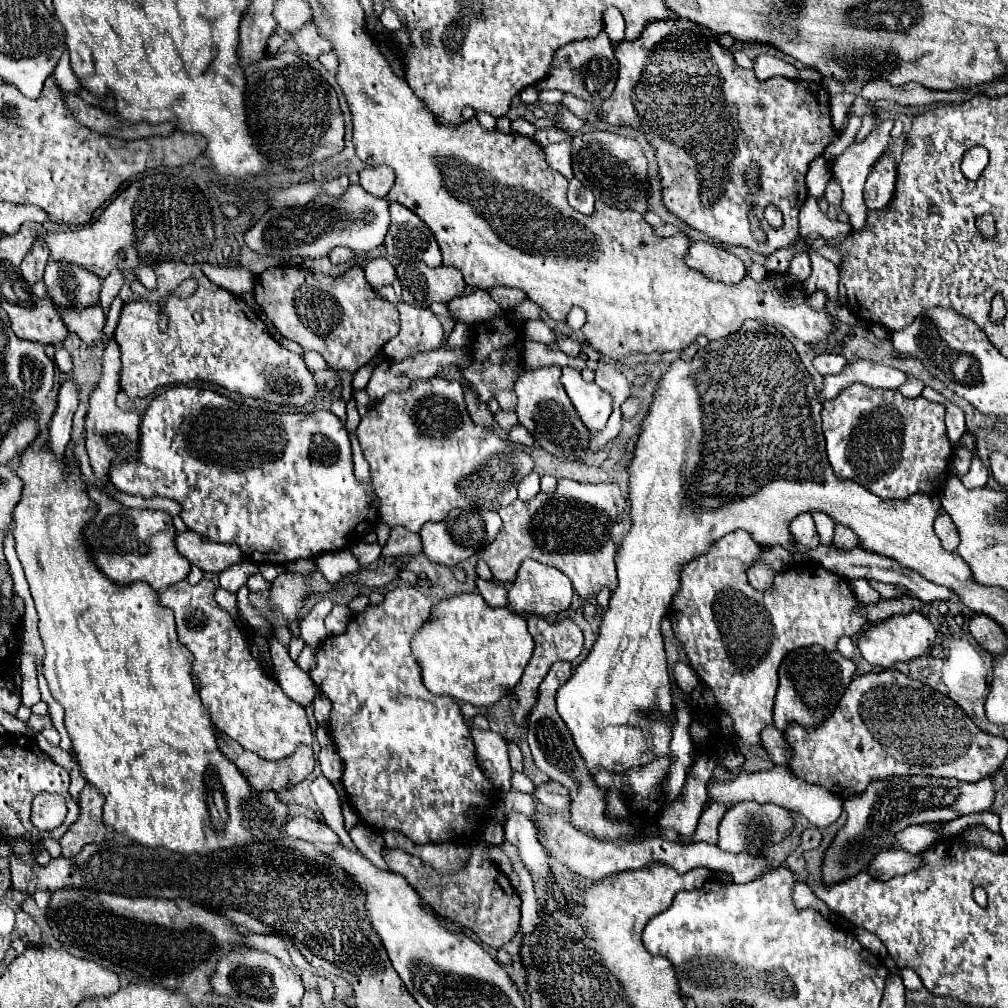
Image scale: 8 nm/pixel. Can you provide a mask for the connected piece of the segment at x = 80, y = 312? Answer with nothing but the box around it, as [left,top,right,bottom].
[57,304,105,344]

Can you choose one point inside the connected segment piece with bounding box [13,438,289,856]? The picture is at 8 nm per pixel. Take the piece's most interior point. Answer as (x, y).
(112, 658)

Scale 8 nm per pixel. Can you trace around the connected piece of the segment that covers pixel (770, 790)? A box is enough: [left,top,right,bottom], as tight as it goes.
[709,766,843,828]

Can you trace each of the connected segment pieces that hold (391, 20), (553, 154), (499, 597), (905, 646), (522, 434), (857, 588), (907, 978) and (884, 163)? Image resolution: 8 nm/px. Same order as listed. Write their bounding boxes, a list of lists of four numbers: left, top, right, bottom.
[[379,10,403,32],[545,142,573,180],[477,580,507,606],[857,612,937,668],[509,424,533,448],[851,578,879,604],[899,968,923,990],[865,154,895,210]]

